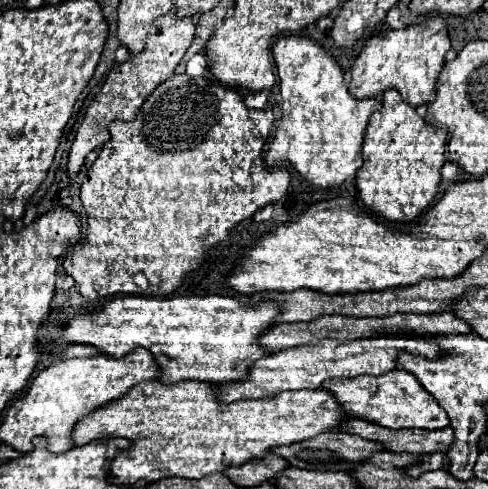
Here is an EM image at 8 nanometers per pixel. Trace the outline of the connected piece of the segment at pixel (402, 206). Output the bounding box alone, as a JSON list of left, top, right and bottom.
[356,88,446,222]

